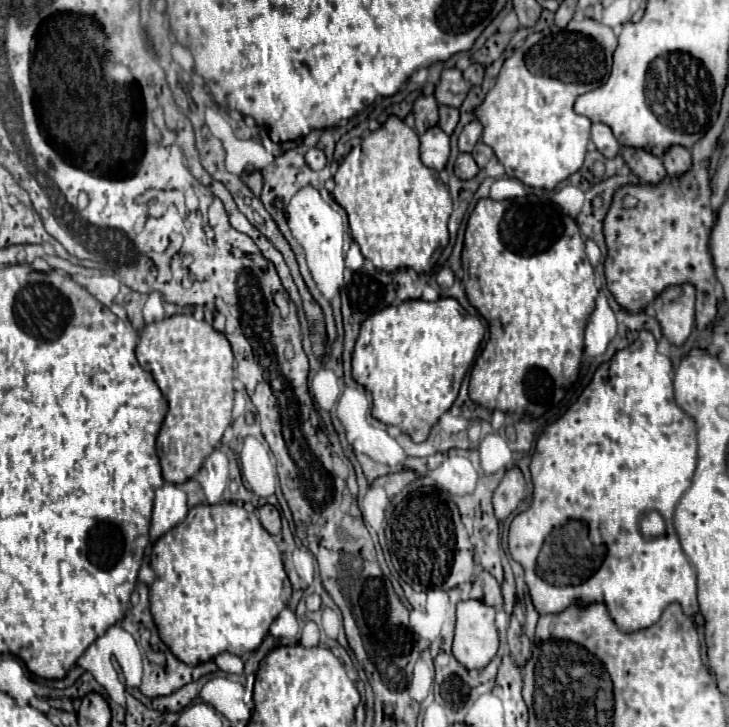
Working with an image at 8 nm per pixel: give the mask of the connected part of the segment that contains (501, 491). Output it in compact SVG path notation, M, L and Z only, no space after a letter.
M512 468L506 472L502 482L498 484L492 498L496 518L498 520L508 518L516 510L516 506L522 502L522 498L524 498L524 476L518 468Z

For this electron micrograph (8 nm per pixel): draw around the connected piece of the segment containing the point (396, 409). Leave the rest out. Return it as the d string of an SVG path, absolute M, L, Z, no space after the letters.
M440 298L436 302L406 300L400 306L388 306L362 322L352 356L352 376L372 394L372 416L384 424L398 426L414 442L424 442L430 428L454 404L460 384L470 371L476 352L486 333L486 326L478 316L470 316L454 298Z

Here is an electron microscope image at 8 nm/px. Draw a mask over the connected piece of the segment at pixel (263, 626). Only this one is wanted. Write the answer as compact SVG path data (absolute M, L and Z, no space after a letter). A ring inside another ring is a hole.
M223 501L214 506L198 504L190 508L184 522L156 540L150 566L156 572L156 580L150 586L150 610L154 622L158 620L160 638L188 666L208 662L222 652L236 656L254 652L292 594L292 584L274 538L262 528L256 514L244 510L240 503Z

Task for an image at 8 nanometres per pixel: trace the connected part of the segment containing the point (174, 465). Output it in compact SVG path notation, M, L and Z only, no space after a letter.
M176 314L144 326L136 346L136 358L154 376L168 400L168 414L156 442L162 476L166 482L182 484L200 470L232 422L234 354L230 342L206 320Z

